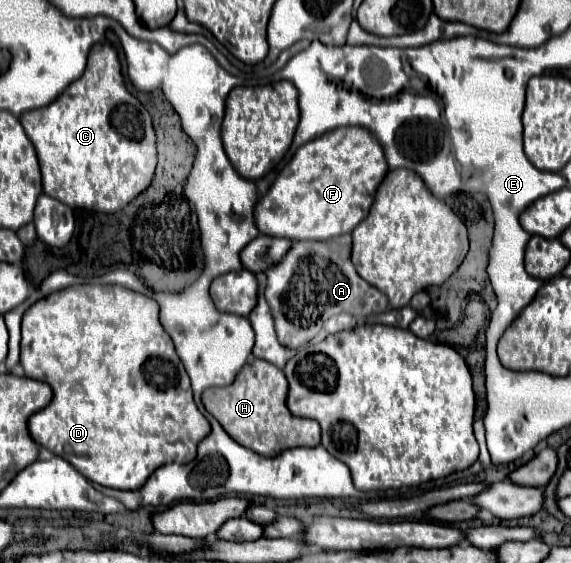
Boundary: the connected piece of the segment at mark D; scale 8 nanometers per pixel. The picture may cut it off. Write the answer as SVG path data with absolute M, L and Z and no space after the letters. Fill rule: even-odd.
M117 268L123 272L131 272L131 288L121 286L121 284L109 284L107 276L111 272L106 272L102 276L97 277L93 283L85 283L80 285L69 286L65 290L53 292L51 296L39 300L37 304L33 304L25 316L23 316L23 324L21 324L21 366L25 368L25 374L29 378L35 380L43 380L53 388L53 400L47 408L39 410L37 414L31 416L29 420L29 432L33 436L33 440L51 450L53 454L59 454L63 458L67 458L87 480L101 484L101 486L109 486L109 488L117 488L117 490L139 490L149 474L153 474L159 466L165 464L187 464L191 460L195 460L197 456L197 444L211 432L211 424L207 422L207 418L199 412L195 400L193 400L193 390L191 390L191 382L189 376L183 368L183 362L179 360L175 346L171 342L171 336L167 332L163 332L161 322L159 322L159 304L152 298L151 292L143 284L136 273L129 268Z

